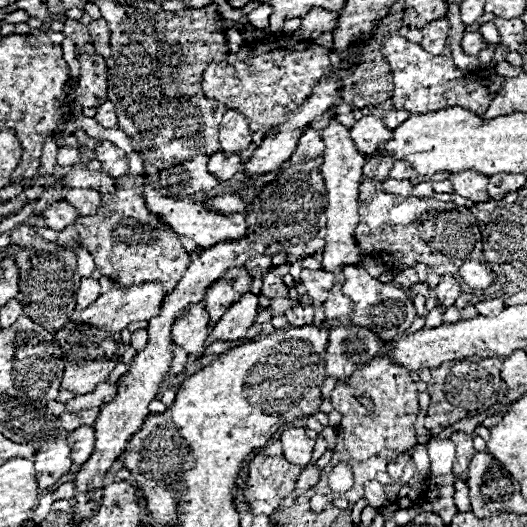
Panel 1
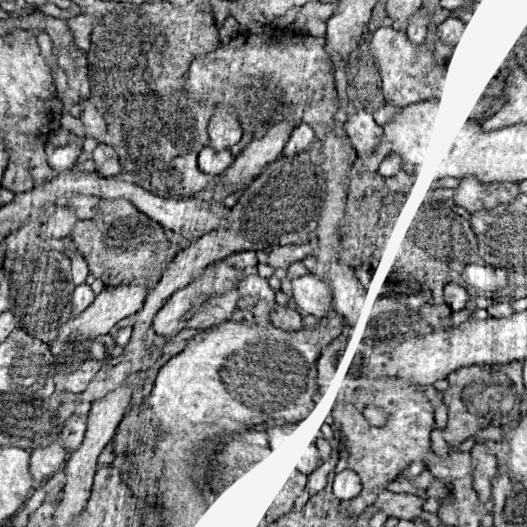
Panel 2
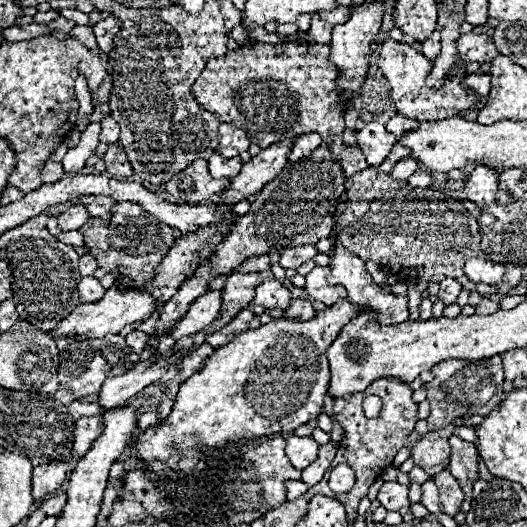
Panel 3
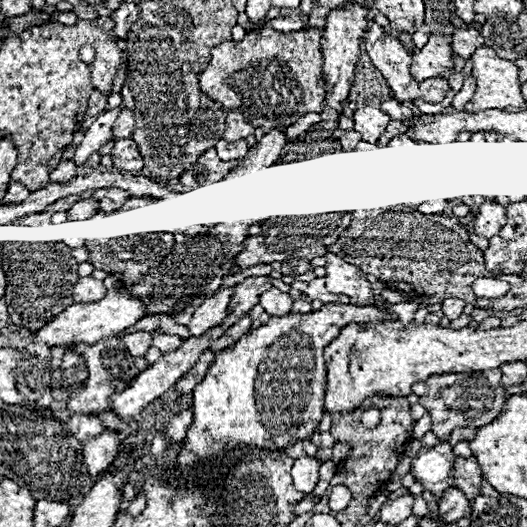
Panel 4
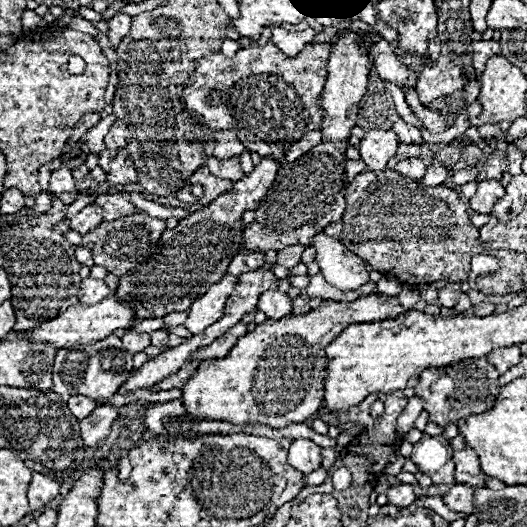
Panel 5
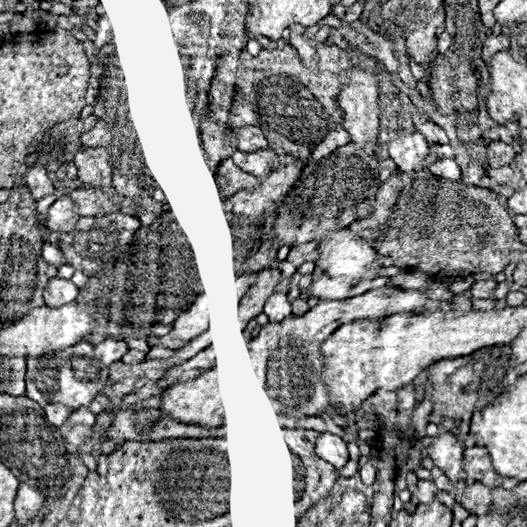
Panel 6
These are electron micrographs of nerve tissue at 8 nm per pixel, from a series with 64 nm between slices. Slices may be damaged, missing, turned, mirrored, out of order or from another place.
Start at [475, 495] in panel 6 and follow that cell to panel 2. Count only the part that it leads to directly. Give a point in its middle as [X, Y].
[470, 513]

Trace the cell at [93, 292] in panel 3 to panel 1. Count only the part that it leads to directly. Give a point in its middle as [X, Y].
[89, 291]

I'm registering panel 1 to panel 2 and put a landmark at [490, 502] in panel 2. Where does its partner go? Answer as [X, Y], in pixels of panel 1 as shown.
[467, 487]

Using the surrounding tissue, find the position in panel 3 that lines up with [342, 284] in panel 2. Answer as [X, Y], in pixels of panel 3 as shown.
[351, 274]

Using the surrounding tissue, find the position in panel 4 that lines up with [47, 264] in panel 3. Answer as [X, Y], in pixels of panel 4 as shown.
[44, 263]

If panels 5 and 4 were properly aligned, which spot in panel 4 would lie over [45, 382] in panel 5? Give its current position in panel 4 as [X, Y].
[42, 397]

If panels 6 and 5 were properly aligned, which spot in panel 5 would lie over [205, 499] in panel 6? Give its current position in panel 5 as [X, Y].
[241, 498]

